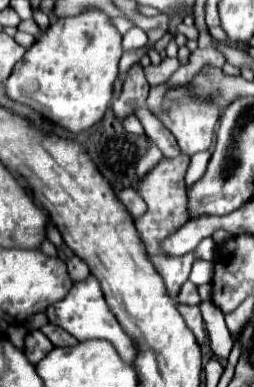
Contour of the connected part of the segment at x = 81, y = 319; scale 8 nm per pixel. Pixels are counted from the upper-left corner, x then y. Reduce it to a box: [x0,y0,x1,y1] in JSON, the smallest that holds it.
[45,275,139,363]

